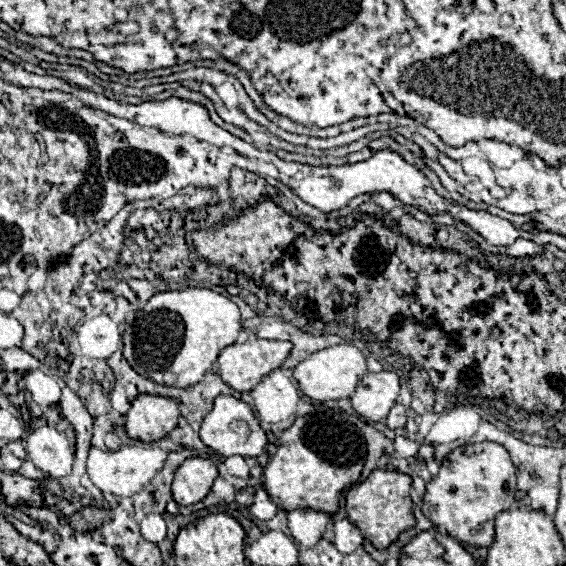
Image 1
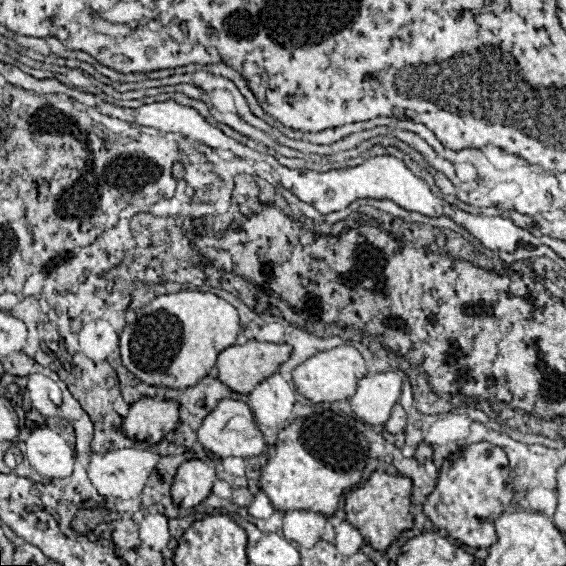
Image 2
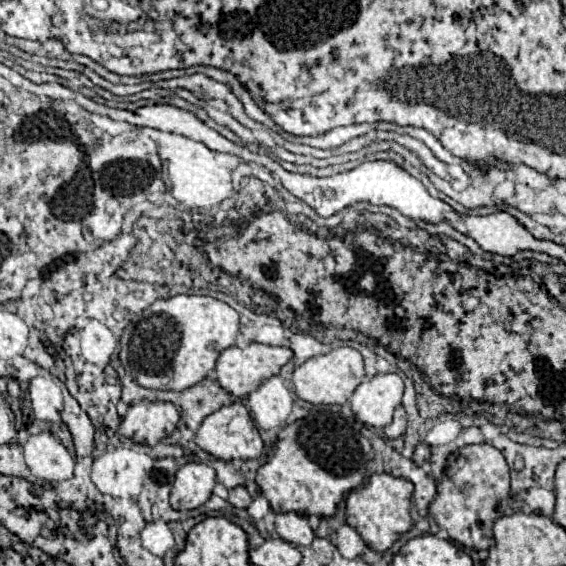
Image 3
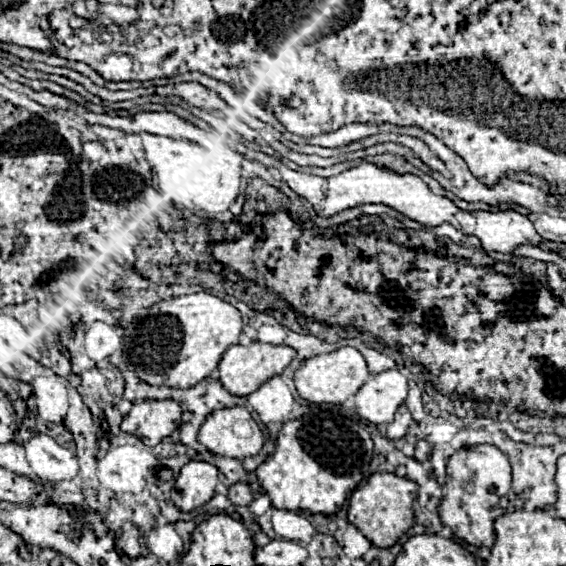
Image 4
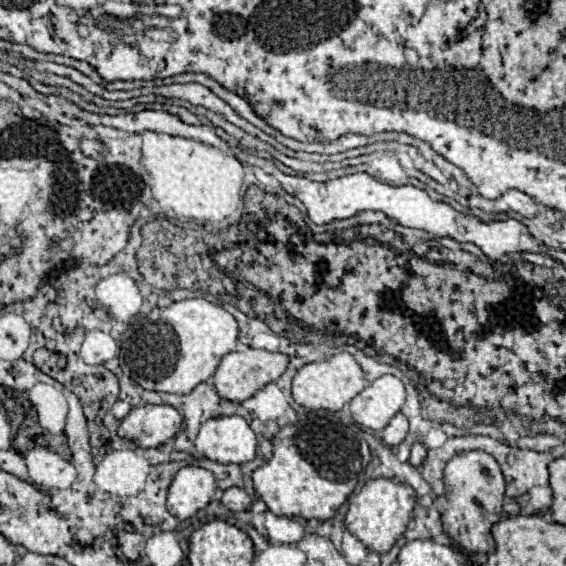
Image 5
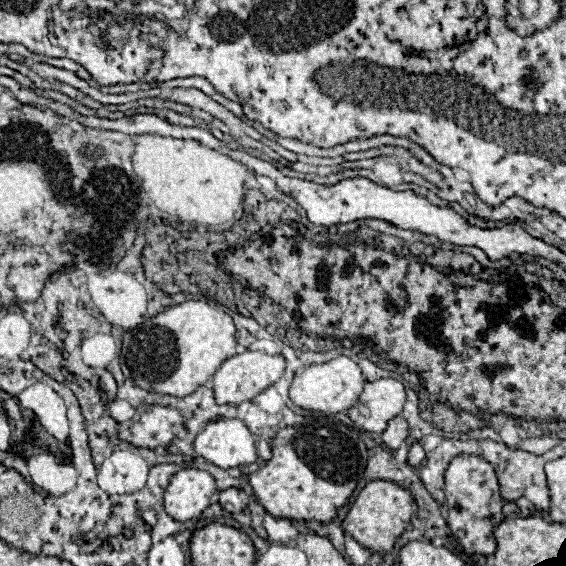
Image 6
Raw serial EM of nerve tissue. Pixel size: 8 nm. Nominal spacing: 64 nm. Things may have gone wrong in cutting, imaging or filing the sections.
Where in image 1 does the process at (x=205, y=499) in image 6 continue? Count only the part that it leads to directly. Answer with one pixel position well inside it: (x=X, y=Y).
(x=193, y=481)

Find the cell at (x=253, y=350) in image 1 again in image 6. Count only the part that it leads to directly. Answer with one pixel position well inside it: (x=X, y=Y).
(x=241, y=378)

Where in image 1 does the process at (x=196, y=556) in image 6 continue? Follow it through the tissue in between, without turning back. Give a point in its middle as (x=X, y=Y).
(x=209, y=553)

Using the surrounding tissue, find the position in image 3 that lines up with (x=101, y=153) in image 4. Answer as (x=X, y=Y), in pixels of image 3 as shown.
(x=104, y=149)

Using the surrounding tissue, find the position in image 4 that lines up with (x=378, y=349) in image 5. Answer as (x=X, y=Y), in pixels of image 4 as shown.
(x=381, y=345)

